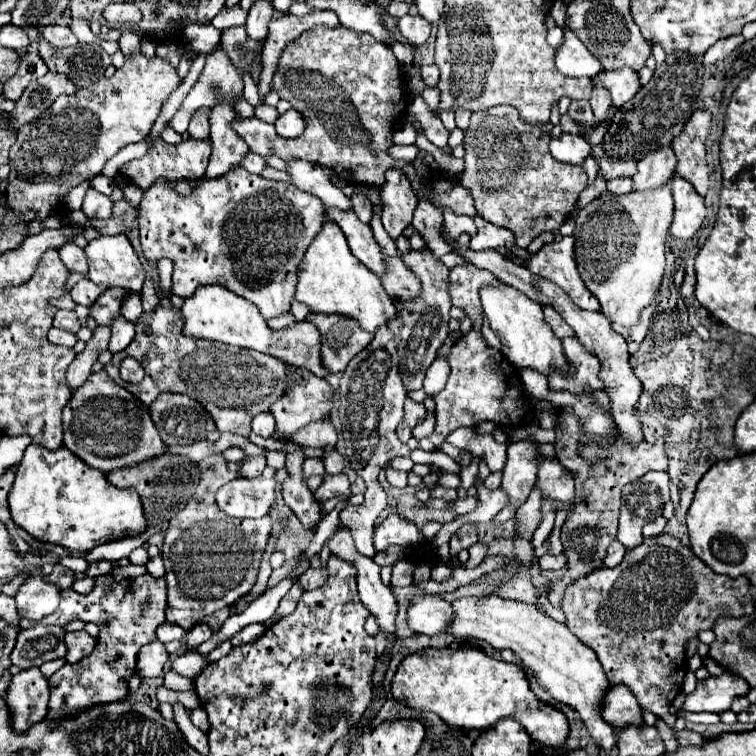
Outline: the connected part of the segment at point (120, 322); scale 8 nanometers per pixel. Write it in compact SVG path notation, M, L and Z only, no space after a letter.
M118 315L118 317L112 321L110 329L112 329L112 339L110 339L108 349L110 349L112 353L118 353L118 351L126 349L126 347L130 345L130 341L134 339L134 325L128 323L128 319L124 319L122 315Z

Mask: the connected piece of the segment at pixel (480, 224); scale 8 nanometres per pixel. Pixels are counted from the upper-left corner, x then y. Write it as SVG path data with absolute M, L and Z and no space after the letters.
M480 215L474 217L474 223L478 227L478 233L470 241L470 245L474 247L474 251L482 251L486 247L494 249L498 245L510 245L510 243L514 243L514 235L508 229L492 225L486 219L480 219Z

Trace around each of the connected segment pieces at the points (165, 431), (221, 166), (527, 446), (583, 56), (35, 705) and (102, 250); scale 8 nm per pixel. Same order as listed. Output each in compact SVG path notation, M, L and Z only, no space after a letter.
M160 393L148 409L168 447L190 445L216 431L216 423L212 423L208 411L196 399L180 393Z
M214 107L210 115L210 139L212 139L212 155L210 165L204 179L226 175L234 165L242 161L248 153L248 145L236 131L232 131L232 123L240 119L234 107Z
M518 441L508 445L508 461L502 473L502 489L508 495L506 507L494 517L496 525L512 519L518 507L528 499L532 485L536 485L538 451L534 441Z
M564 27L564 45L556 51L556 67L566 77L594 77L602 67L598 59L576 39L576 35Z
M38 667L24 669L12 677L6 693L6 707L16 733L26 733L46 717L48 693L48 679Z
M126 235L92 239L84 251L90 265L90 281L104 283L108 287L122 287L128 291L142 289L146 269Z

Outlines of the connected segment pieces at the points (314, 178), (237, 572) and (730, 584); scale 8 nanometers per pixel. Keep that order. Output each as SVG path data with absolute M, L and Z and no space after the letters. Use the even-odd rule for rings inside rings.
M292 159L292 161L288 161L288 175L290 175L292 185L296 185L298 189L302 189L306 193L318 195L324 205L334 205L340 209L348 209L352 205L350 199L338 187L332 185L332 181L324 173L324 169L316 167L314 163Z
M210 455L198 465L200 483L196 493L192 501L170 519L162 545L168 583L166 621L180 625L184 631L192 629L214 611L230 607L252 589L272 529L268 515L260 519L236 519L218 509L216 491L238 477L238 473L228 471L222 455Z
M656 535L644 539L644 543L636 549L626 551L624 561L618 567L596 569L592 571L592 575L576 579L576 583L568 585L562 599L562 611L566 615L568 629L574 631L574 635L598 655L598 661L602 663L610 685L626 685L634 693L642 709L648 709L658 717L666 717L670 703L678 697L682 681L686 677L686 643L700 631L712 629L716 619L722 615L752 615L754 599L750 595L750 583L746 577L732 579L728 575L714 573L688 547L684 547L680 539L670 535ZM674 601L682 601L676 613Z

